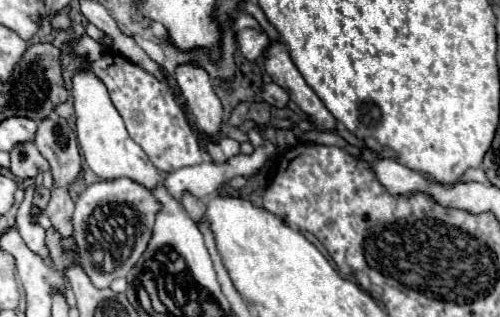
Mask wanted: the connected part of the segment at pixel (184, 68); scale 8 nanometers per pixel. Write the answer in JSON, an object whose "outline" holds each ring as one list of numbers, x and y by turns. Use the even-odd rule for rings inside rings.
{"outline":[[183,63,175,67,175,81,197,125,215,139,221,133,219,123,223,119,223,107,211,87,207,71,197,63]]}

